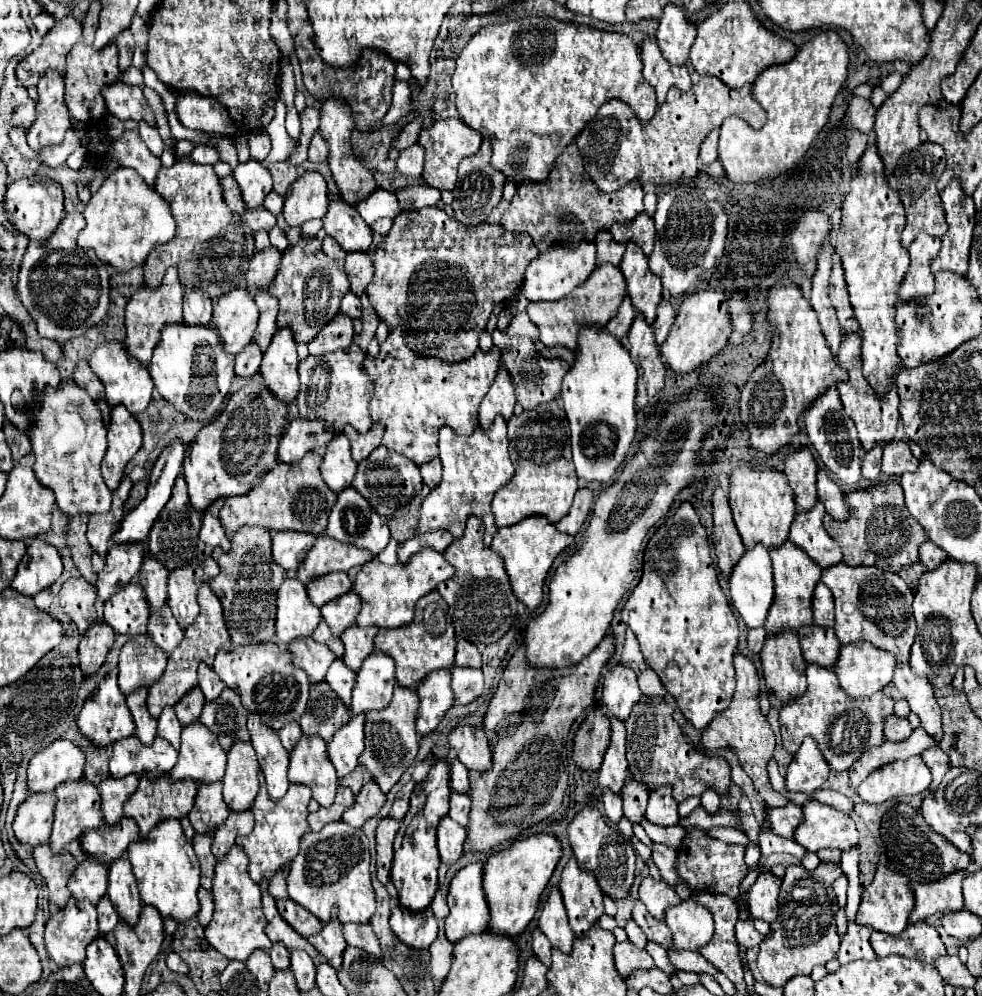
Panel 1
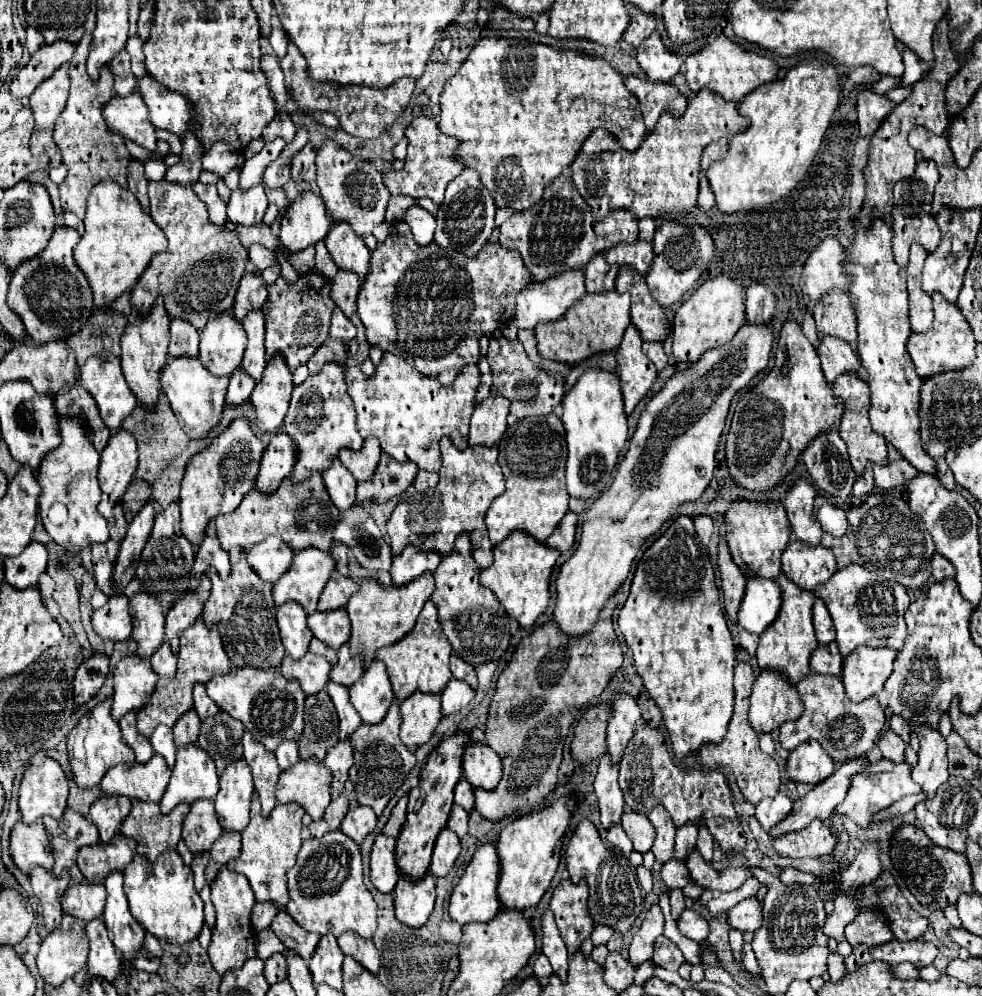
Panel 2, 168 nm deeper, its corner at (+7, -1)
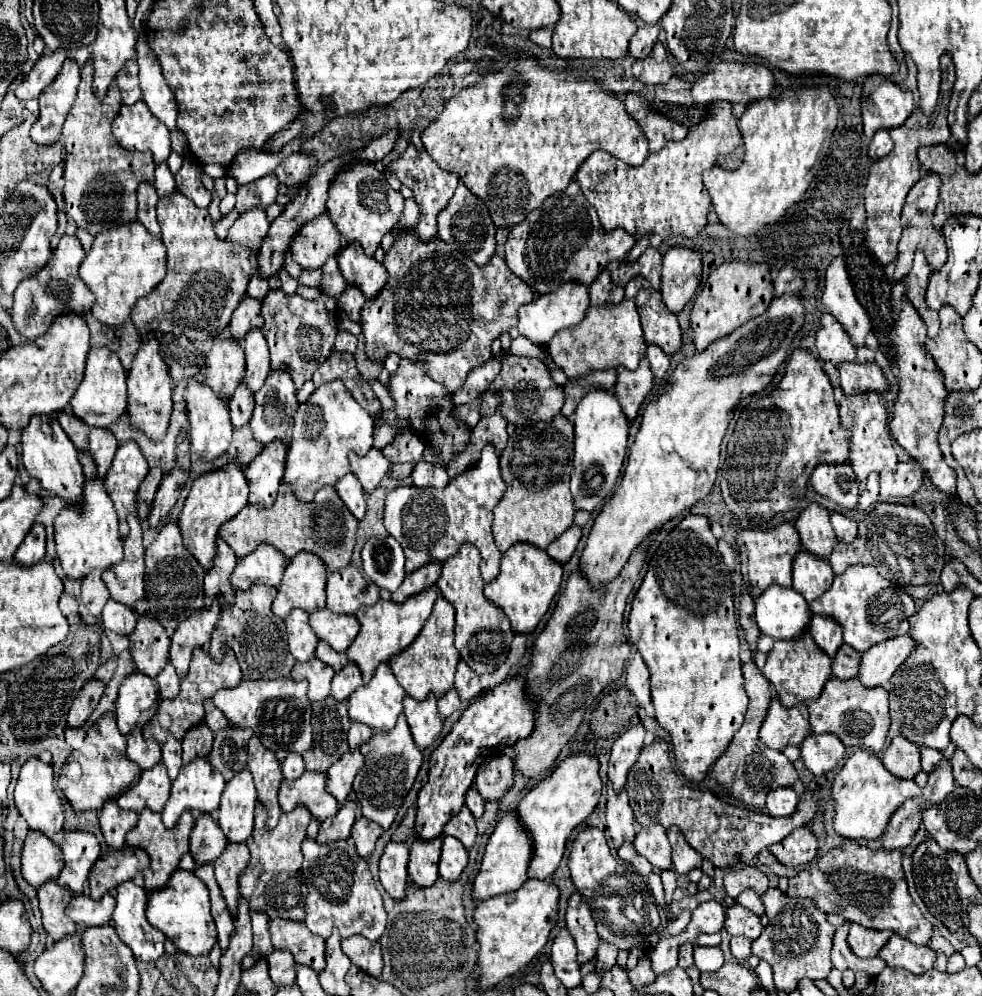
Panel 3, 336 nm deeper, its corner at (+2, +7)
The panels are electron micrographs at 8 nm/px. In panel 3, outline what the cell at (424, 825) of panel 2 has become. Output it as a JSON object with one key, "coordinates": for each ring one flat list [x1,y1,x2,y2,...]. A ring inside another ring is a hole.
{"coordinates":[[514,677,496,685,492,691,482,693,462,713,452,731,430,755,428,783,420,789,416,801,416,837,432,841,442,835,444,825,462,809,464,795,472,785,476,769,490,749,512,745,516,739,524,739,534,729,534,705,524,697,524,679]]}

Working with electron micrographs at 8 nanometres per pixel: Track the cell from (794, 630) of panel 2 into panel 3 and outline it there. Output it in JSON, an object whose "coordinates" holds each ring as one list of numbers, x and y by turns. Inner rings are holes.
{"coordinates":[[806,629,798,639,790,639,788,641,788,651,780,651,776,647,770,649,766,665,762,667,764,677,768,677,768,681,774,685,782,705,792,707,796,703,802,701,810,701,816,699,824,687,824,683,828,681,830,673,830,665,832,665,832,657,828,657,826,653,822,653,822,649,816,645,816,641,812,639,810,631]]}

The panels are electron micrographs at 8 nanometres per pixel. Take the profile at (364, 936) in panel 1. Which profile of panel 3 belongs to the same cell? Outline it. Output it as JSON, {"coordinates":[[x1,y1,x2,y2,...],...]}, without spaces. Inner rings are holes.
{"coordinates":[[352,935,342,939,342,951,350,957,350,961,372,977,380,979,382,973,382,951,378,941,370,941,362,935]]}

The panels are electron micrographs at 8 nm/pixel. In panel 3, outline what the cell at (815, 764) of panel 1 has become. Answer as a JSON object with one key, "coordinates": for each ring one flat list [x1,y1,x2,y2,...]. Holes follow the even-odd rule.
{"coordinates":[[810,735,804,739,804,743,800,745,800,753,802,753,802,761,806,765,806,769,820,777,828,771,832,771,842,759,844,759,844,745,838,741,836,735]]}

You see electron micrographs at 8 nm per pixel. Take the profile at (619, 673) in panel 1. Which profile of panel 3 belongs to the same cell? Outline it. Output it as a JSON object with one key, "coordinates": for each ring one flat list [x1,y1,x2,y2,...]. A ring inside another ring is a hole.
{"coordinates":[[632,725,614,741,608,763,608,779,612,781,614,791,620,791,624,787,626,775,636,763,636,757,644,745,644,733,644,725]]}

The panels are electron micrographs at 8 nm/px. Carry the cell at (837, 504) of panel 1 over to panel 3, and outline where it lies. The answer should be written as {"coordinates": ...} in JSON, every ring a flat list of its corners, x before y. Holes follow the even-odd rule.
{"coordinates":[[838,511,830,513,830,521,832,521,832,527,834,527,838,539,854,541,854,537,856,537,856,521,852,521,850,517,846,517,846,515,838,513]]}

